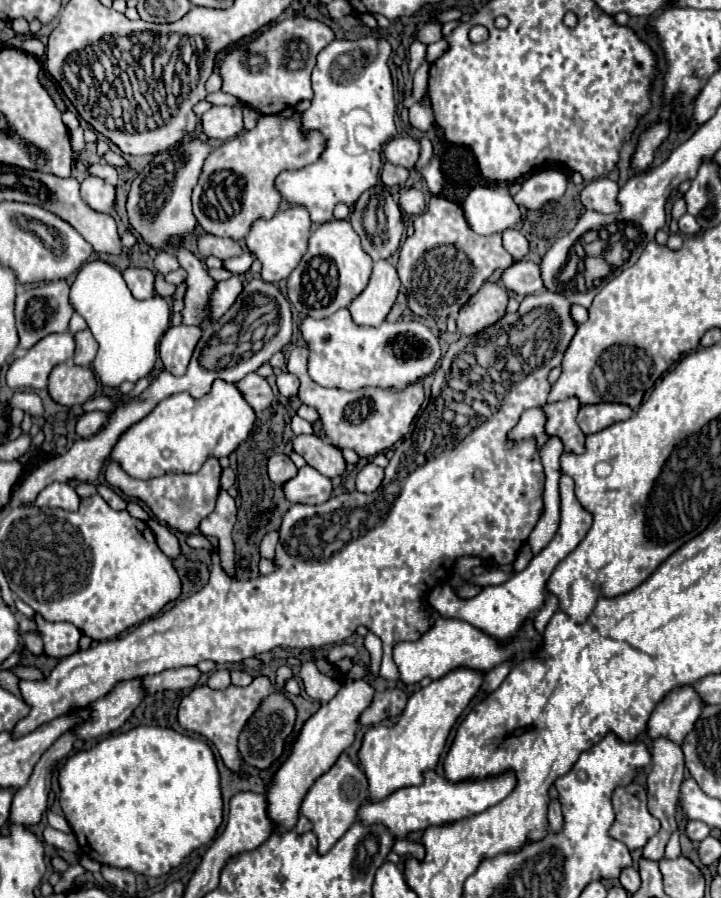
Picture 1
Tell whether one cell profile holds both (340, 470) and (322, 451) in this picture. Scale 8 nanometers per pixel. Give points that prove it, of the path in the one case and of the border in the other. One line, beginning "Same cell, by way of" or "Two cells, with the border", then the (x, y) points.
Same cell, by way of (335, 457)

